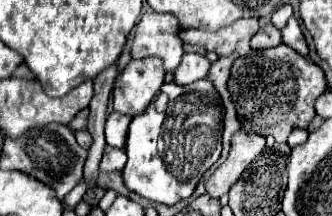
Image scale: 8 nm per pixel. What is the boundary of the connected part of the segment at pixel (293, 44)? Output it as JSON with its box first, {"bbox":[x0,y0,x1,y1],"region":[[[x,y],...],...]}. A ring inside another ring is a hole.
{"bbox":[282,16,308,56],"region":[[[292,16],[286,24],[286,28],[282,30],[282,42],[288,44],[290,48],[294,48],[296,52],[300,52],[302,56],[308,56],[308,44],[304,40],[304,34],[300,30],[300,24],[298,20]]]}

